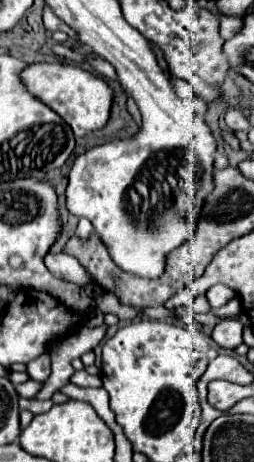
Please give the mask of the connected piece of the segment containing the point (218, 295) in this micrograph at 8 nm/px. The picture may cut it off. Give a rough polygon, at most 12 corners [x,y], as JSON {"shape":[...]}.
{"shape":[[214,285],[206,291],[212,309],[226,305],[236,291],[226,285]]}

